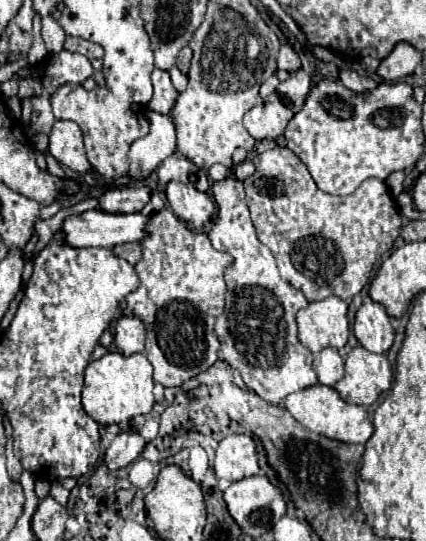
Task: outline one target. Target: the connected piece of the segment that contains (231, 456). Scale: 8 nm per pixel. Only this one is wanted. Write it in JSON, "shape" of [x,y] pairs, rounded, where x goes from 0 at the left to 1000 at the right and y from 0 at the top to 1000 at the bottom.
{"shape":[[[545,802],[516,813],[502,847],[502,872],[512,887],[535,891],[610,876],[596,810],[582,802]]]}

